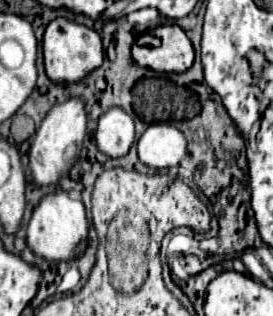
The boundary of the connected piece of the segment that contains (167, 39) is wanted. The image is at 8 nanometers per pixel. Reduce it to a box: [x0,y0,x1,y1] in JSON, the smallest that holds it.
[133,24,193,72]

